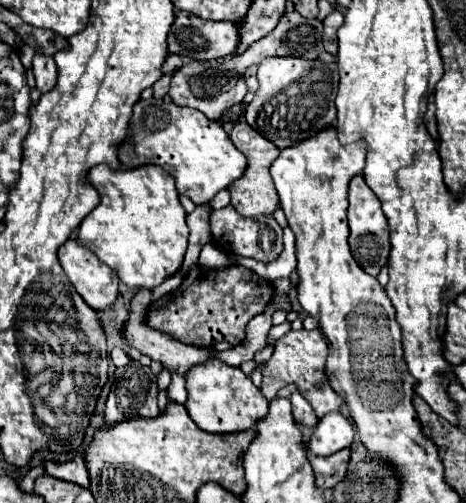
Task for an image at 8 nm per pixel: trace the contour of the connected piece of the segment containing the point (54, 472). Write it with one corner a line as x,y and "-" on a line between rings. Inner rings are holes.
75,457
73,461
67,461
67,463
55,463
51,459
45,459
43,467
45,467
45,473
55,479
63,479
63,481
77,483
81,487
89,487
89,475
87,475
83,457

